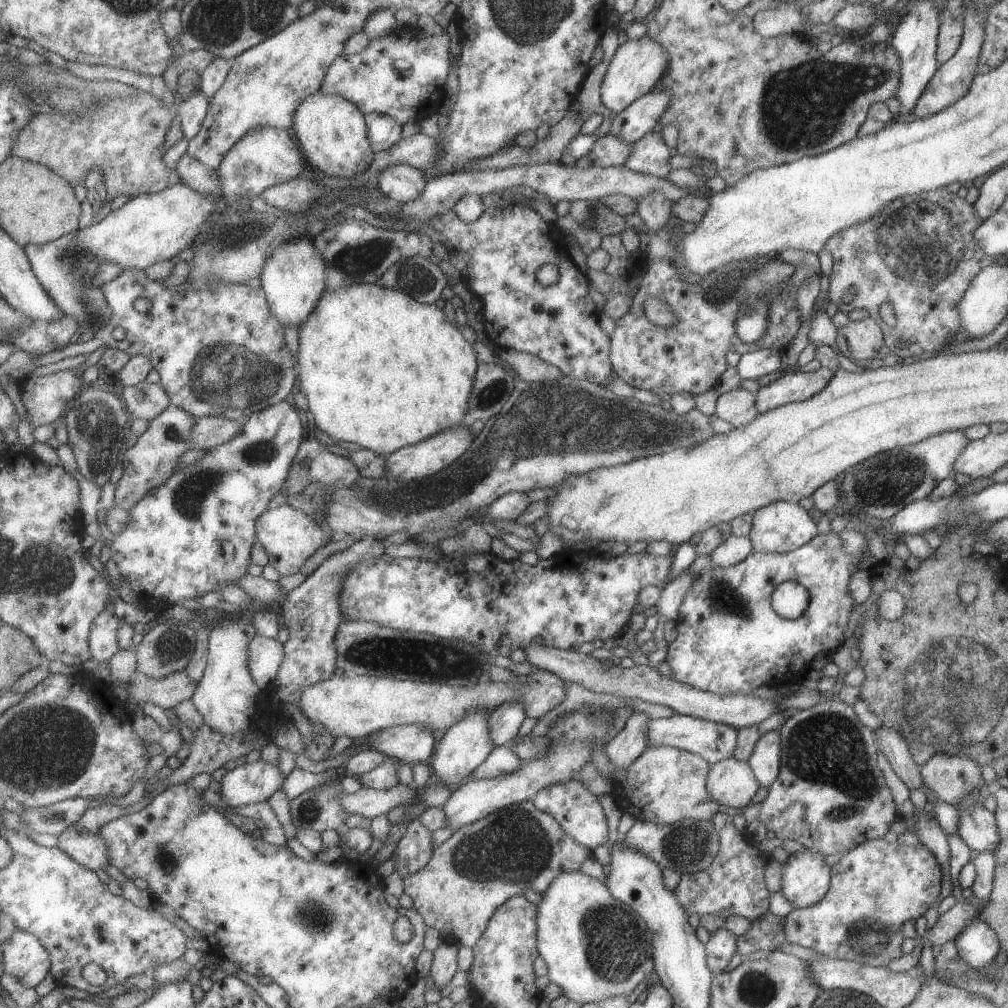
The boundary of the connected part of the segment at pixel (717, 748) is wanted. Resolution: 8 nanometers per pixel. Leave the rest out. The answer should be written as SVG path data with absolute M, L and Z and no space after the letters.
M678 715L662 719L650 719L647 723L647 746L675 747L702 756L710 765L733 756L737 748L738 732L732 726L706 721L691 715Z

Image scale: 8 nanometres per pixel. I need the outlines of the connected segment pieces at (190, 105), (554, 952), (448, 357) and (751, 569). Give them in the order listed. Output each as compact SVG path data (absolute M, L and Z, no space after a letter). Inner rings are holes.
M198 90L192 98L180 105L179 111L185 136L190 141L203 130L210 108L211 99L201 90Z
M582 871L565 873L554 882L550 891L544 894L544 900L538 906L541 909L541 957L548 962L551 971L549 977L553 983L560 985L571 1000L586 1005L618 996L627 998L638 984L651 982L650 976L655 970L652 962L654 946L647 921L626 904L618 901L604 881L592 878Z
M354 284L349 288L328 290L319 308L302 328L300 335L301 350L298 359L300 386L307 393L318 428L336 440L349 441L377 454L390 456L401 449L421 444L431 437L471 424L469 413L472 410L472 398L481 363L478 362L478 352L462 334L459 324L450 322L445 310L440 306L423 304L414 296L403 291L388 289L384 284Z
M850 523L842 532L830 531L814 536L807 544L788 553L754 551L739 564L730 567L712 566L708 571L701 572L680 606L677 620L679 636L669 644L666 662L671 669L671 678L720 697L752 695L761 686L780 687L783 682L788 682L790 672L802 673L817 655L834 656L835 651L849 640L851 631L847 627L855 606L849 583L868 553L864 532ZM787 581L798 582L809 593L808 609L796 619L779 616L771 604L776 586Z

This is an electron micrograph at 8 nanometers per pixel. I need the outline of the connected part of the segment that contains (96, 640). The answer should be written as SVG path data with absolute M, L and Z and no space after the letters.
M112 608L107 609L96 621L91 637L91 654L96 663L109 662L121 652L118 630L122 620L114 614Z

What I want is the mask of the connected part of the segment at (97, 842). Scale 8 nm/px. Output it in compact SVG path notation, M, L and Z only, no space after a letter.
M73 826L59 839L58 847L91 870L105 870L108 864L112 865L109 858L109 847L101 836L101 832L82 834L77 826Z

